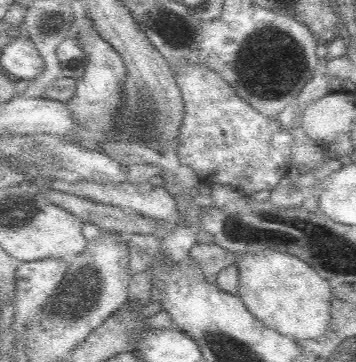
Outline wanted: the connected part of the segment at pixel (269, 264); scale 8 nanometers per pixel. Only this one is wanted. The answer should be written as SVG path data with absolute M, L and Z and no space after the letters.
M248 252L238 264L224 268L218 274L216 284L224 292L238 294L248 312L252 312L266 328L292 340L318 340L330 324L330 308L334 304L330 282L324 280L308 262L288 252Z

